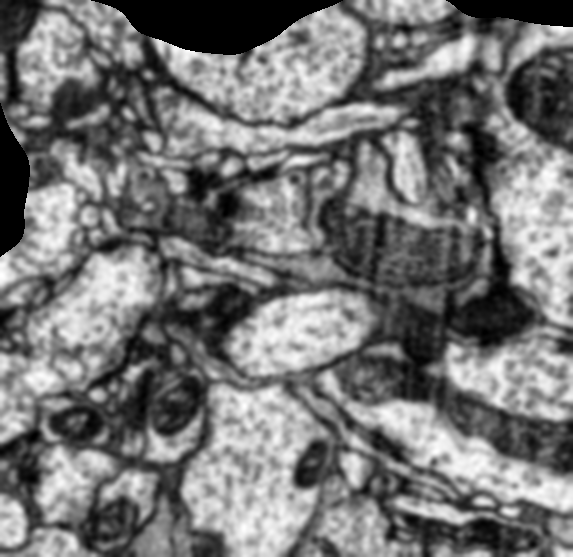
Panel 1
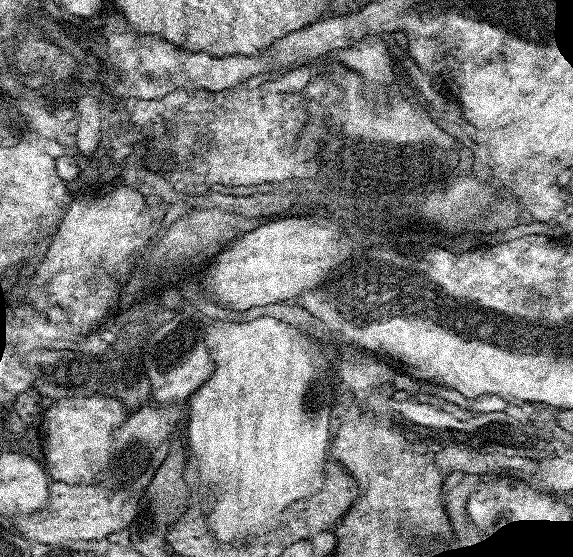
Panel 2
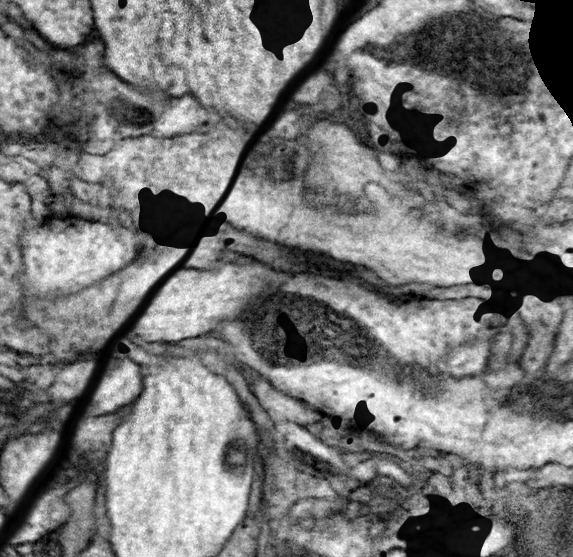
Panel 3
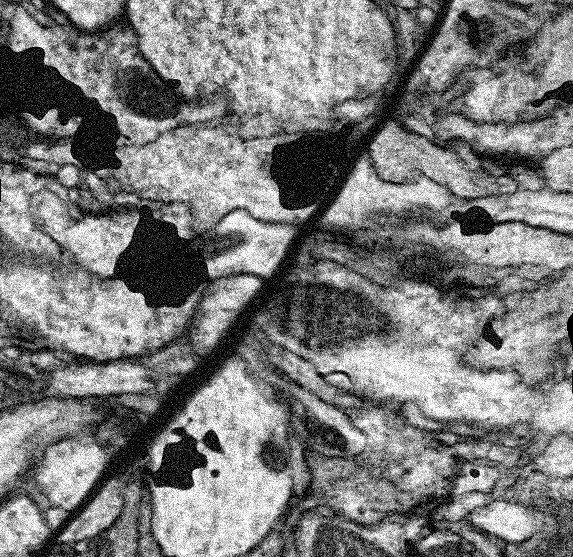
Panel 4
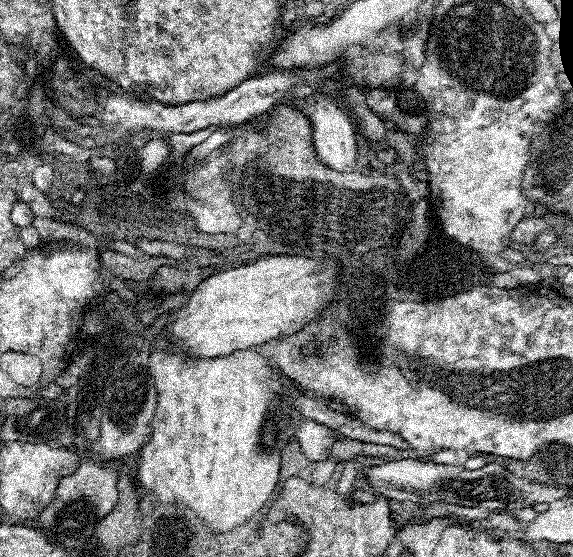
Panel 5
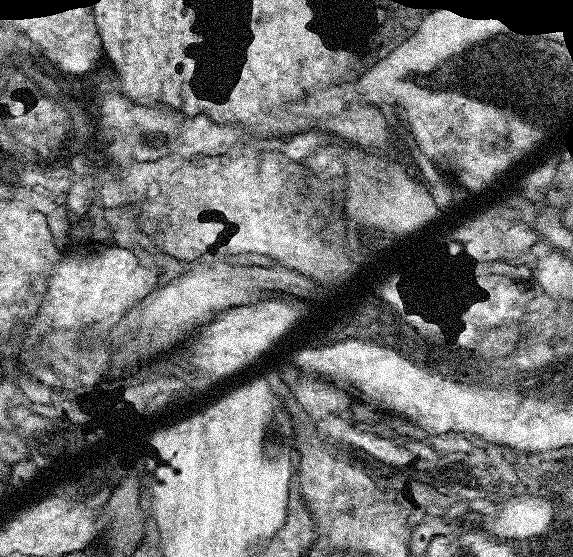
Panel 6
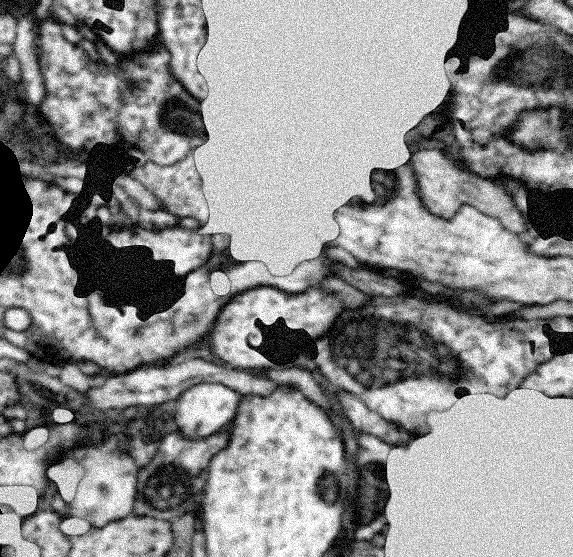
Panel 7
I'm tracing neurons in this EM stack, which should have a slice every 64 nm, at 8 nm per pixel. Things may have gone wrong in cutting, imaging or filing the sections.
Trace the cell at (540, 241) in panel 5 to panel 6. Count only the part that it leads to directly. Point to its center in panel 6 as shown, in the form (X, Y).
(572, 179)

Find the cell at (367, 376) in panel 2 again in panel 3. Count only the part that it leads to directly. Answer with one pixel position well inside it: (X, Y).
(281, 408)

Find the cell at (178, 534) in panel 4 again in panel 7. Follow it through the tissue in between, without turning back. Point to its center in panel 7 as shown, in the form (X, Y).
(274, 501)

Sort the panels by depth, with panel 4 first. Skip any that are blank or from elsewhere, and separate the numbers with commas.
4, 7, 3, 6, 2, 1, 5

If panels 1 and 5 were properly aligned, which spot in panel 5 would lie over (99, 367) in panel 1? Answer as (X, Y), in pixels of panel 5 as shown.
(46, 363)

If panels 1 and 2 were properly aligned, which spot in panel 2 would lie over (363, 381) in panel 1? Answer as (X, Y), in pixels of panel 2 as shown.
(359, 299)

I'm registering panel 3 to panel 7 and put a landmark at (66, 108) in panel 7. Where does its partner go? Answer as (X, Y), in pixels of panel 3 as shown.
(0, 96)

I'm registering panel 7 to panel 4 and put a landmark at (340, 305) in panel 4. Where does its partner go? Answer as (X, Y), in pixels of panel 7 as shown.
(389, 338)

